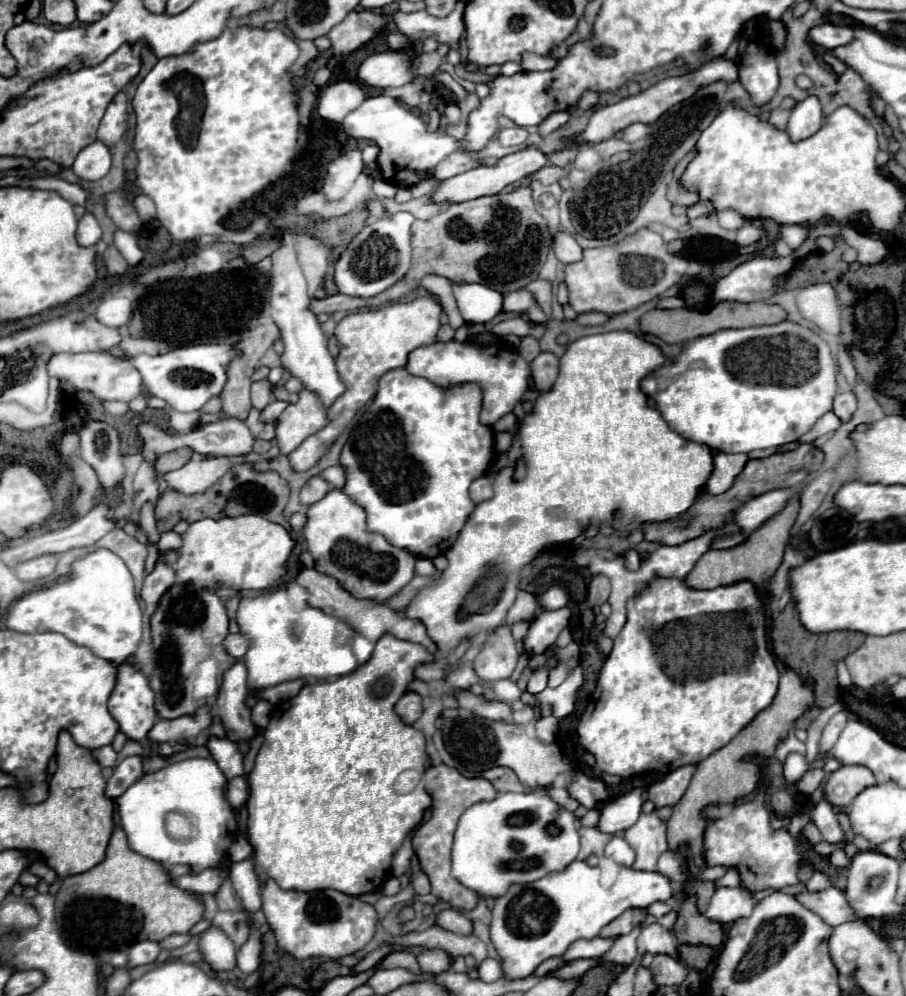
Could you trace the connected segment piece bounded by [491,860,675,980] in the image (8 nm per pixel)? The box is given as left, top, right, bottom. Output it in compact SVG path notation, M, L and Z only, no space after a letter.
M575 860L571 866L567 866L567 870L547 874L541 880L535 880L529 884L511 884L503 896L495 898L495 906L491 910L491 914L493 914L493 918L491 918L491 942L501 956L503 976L507 980L527 978L537 970L537 966L543 960L553 958L553 956L563 956L573 942L595 938L603 926L613 922L625 910L647 908L657 900L667 902L673 894L675 894L675 884L667 876L663 876L659 872L633 870L627 866L621 866L613 886L603 886L599 868L587 866L585 862L579 862L579 860Z

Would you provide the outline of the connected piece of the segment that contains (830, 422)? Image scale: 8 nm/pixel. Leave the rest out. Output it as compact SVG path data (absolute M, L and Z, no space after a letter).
M827 412L827 414L823 414L823 416L815 422L815 426L813 426L813 428L811 428L803 438L801 438L801 440L791 442L791 444L785 444L781 450L791 450L791 448L795 448L799 442L813 442L813 440L817 440L817 438L823 436L823 434L835 432L839 426L841 426L839 418L837 418L833 412Z

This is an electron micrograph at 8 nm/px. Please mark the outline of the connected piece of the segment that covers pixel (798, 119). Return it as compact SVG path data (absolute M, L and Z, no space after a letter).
M809 96L791 110L787 134L789 134L791 142L799 142L799 140L805 140L805 138L811 138L813 134L817 134L821 130L821 126L823 126L821 104L815 96Z

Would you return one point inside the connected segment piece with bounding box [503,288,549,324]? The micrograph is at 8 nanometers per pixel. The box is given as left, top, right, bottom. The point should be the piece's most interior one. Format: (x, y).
(521, 301)

